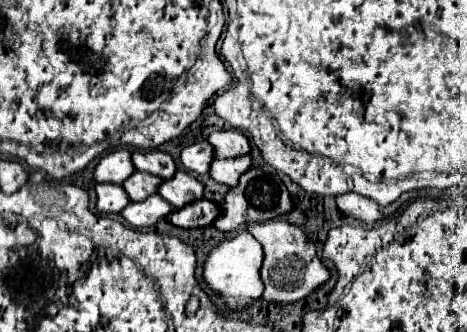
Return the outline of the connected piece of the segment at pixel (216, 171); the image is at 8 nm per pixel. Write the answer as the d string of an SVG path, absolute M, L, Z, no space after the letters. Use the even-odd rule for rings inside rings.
M238 157L238 159L218 159L212 163L210 167L210 177L218 183L224 183L228 187L238 185L238 179L242 177L242 173L246 173L246 169L252 167L252 157Z

